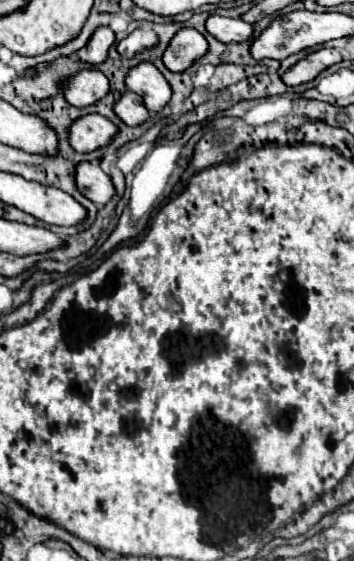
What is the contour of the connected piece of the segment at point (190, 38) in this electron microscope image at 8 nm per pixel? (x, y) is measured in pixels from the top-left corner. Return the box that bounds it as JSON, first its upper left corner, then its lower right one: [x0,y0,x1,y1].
[162,29,208,73]

